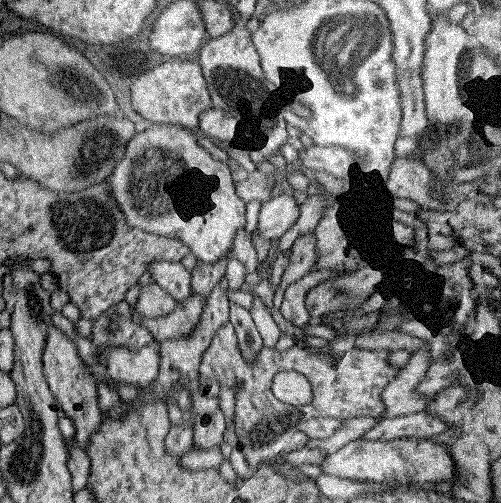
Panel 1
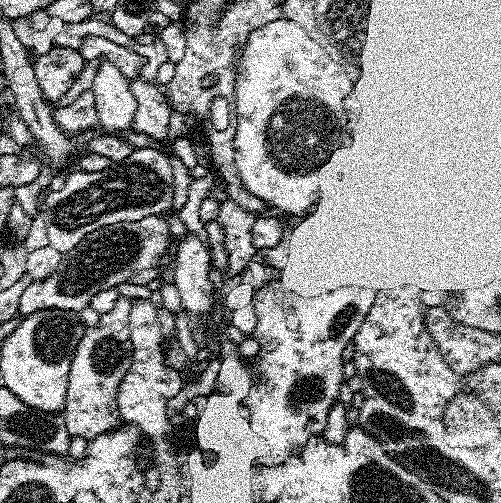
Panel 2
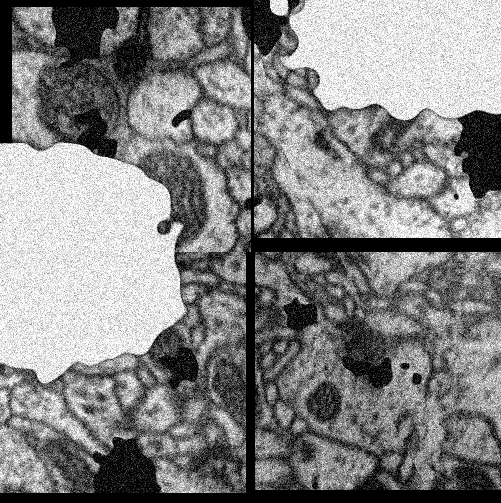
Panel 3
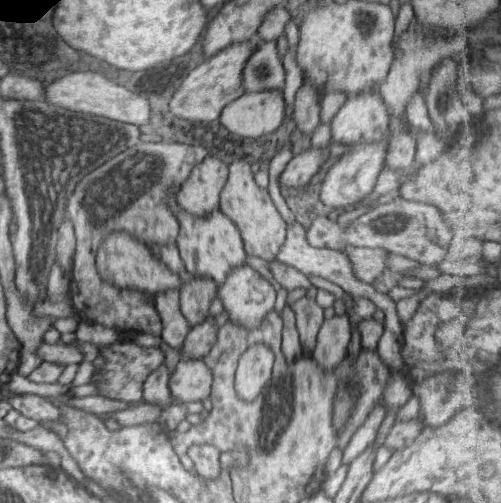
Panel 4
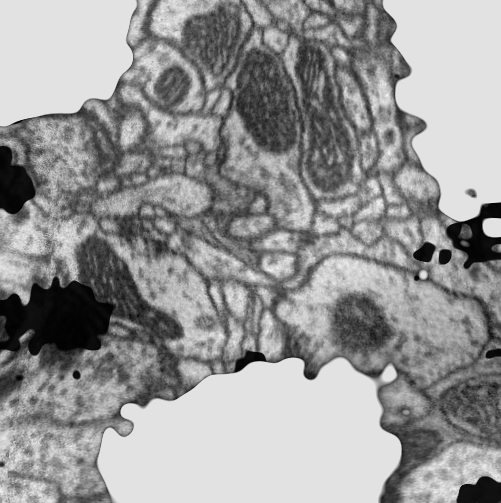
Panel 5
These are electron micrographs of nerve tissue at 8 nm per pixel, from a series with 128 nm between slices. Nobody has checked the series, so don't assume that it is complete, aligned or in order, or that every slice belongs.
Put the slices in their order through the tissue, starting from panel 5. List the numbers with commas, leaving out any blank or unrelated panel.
5, 2, 3, 1, 4

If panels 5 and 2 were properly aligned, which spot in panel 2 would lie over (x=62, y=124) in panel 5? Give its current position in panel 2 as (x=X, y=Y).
(x=163, y=467)

